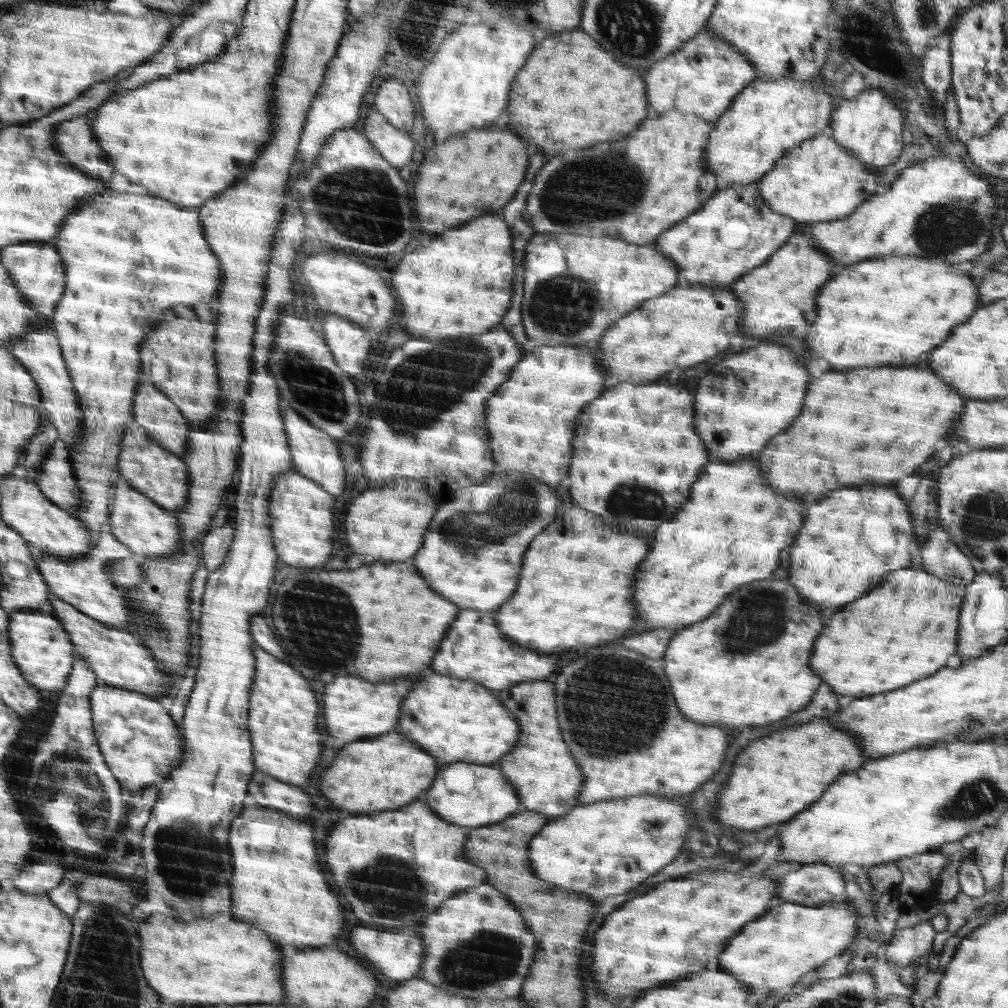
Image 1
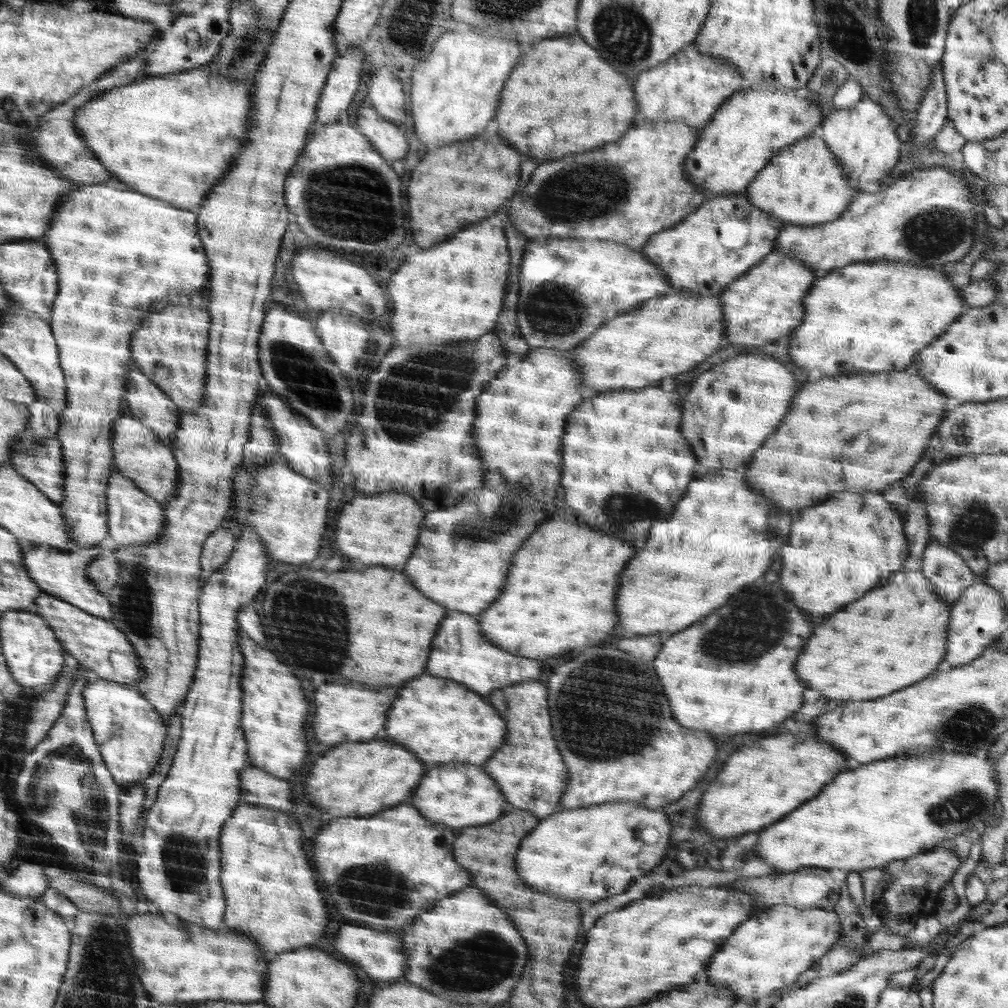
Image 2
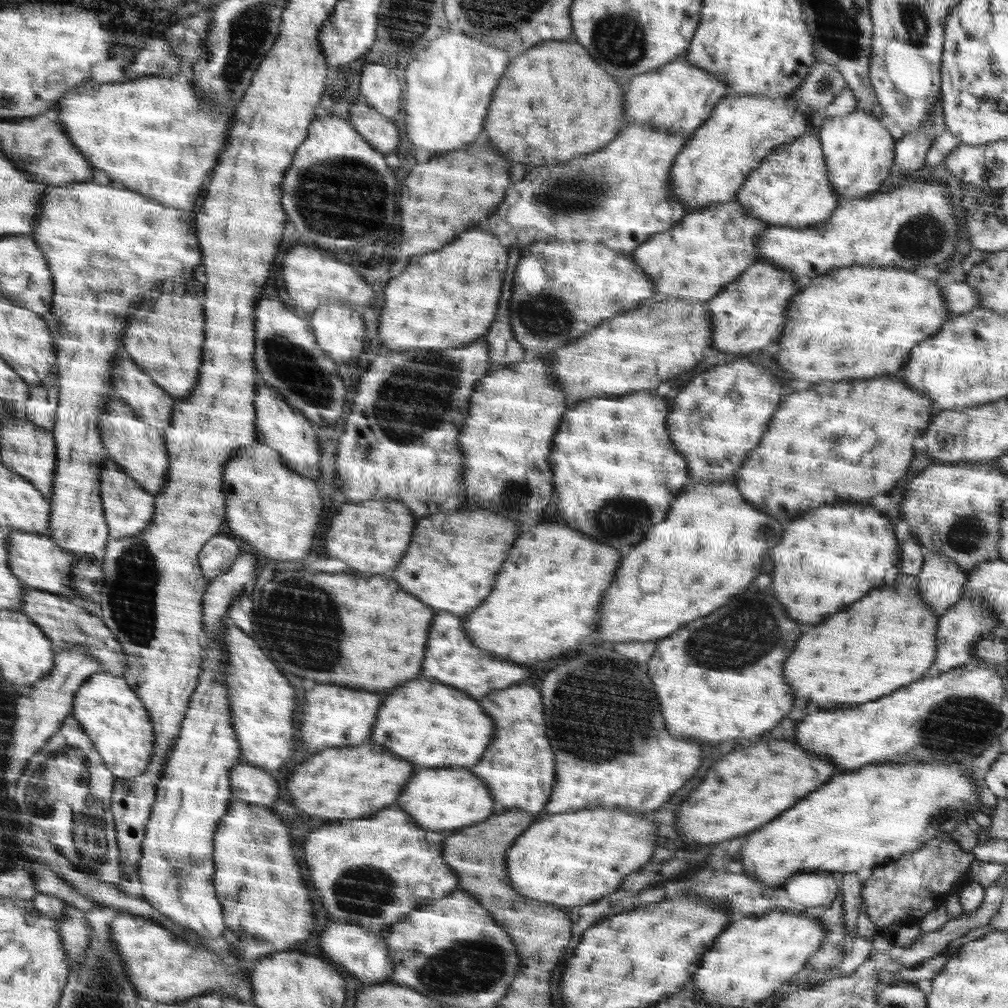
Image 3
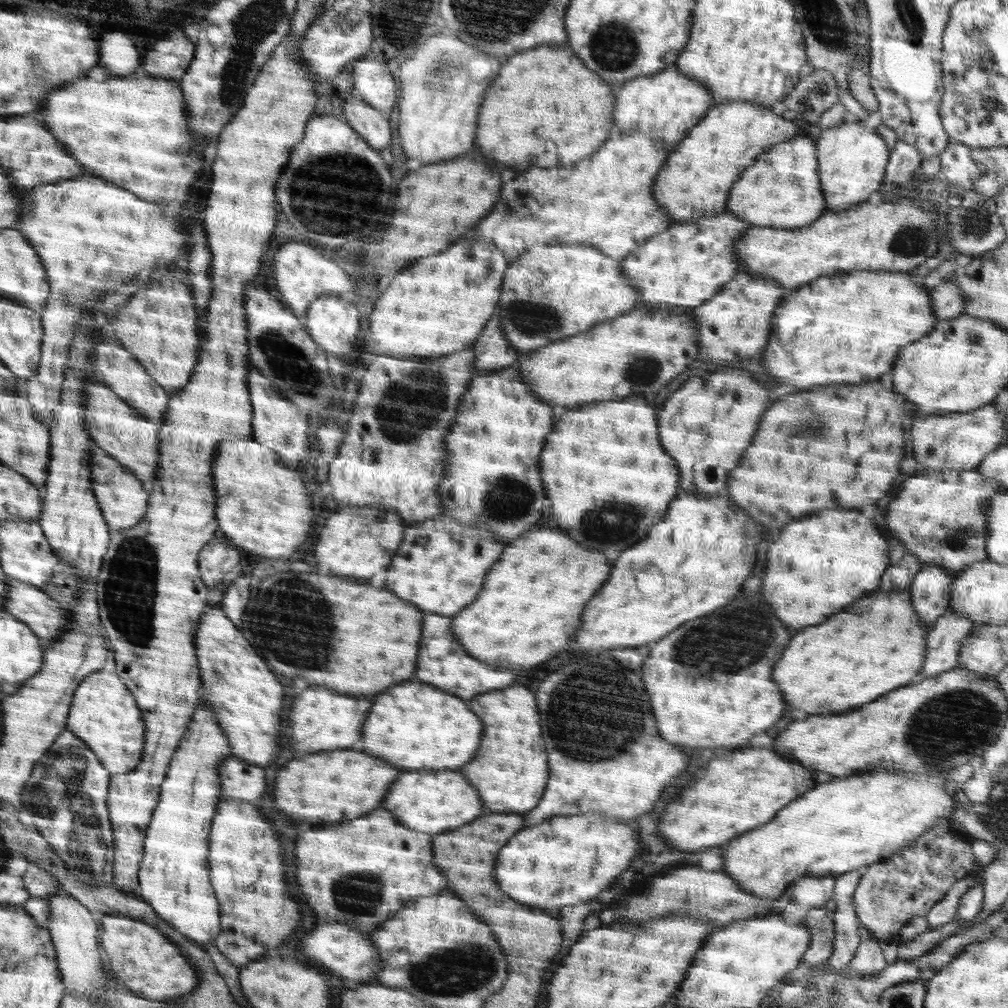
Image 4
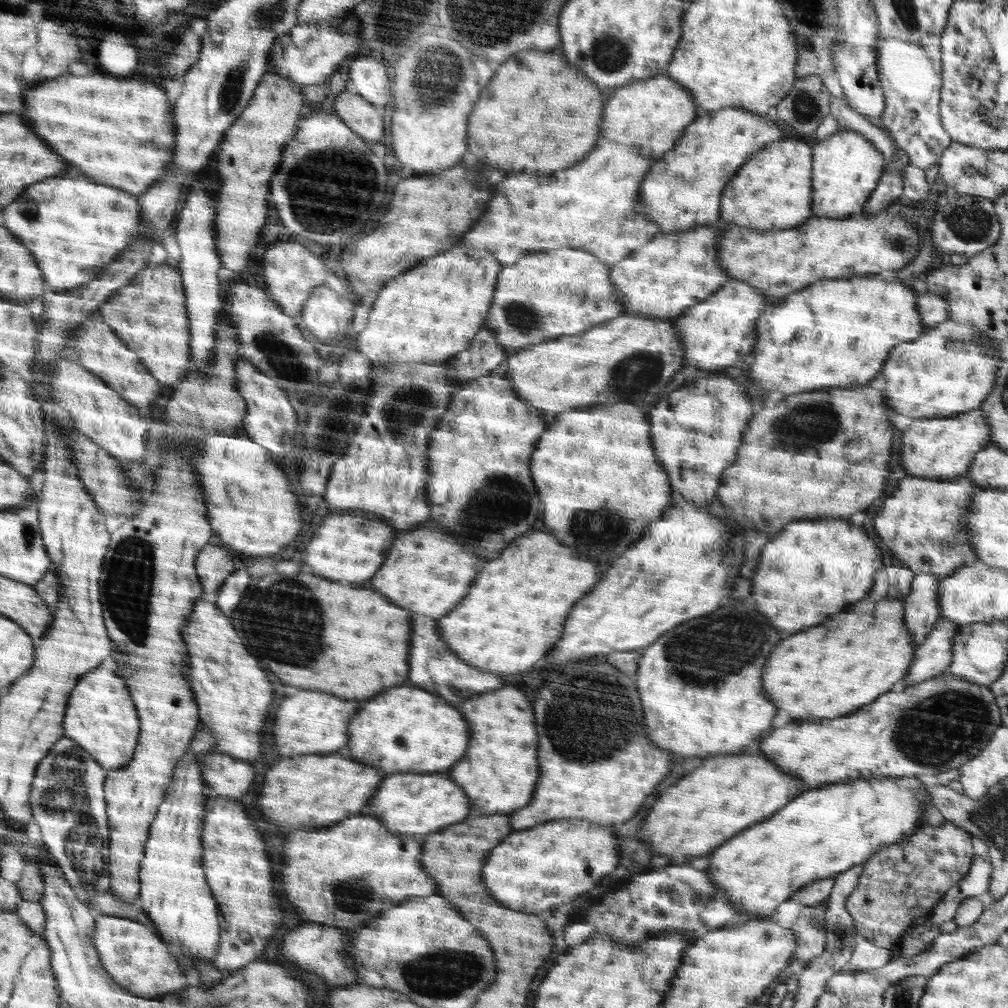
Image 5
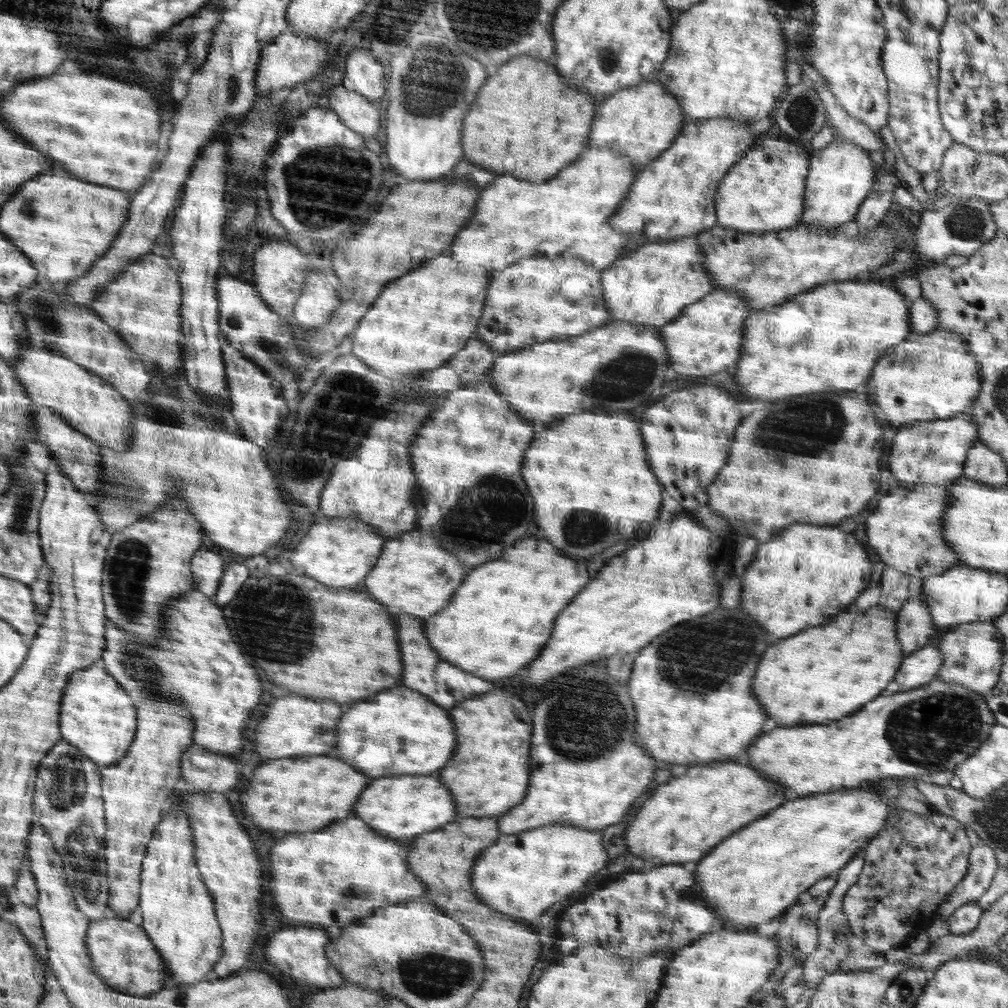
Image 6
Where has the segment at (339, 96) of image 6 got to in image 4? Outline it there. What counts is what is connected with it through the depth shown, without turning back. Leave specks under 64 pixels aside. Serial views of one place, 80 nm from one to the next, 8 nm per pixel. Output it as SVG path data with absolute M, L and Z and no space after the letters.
M346 98L346 102L342 102L342 118L349 123L358 134L366 138L366 142L370 146L380 148L388 148L390 146L390 138L392 138L392 130L390 130L390 122L382 118L382 114L378 112L377 107L370 106L369 103L362 99Z

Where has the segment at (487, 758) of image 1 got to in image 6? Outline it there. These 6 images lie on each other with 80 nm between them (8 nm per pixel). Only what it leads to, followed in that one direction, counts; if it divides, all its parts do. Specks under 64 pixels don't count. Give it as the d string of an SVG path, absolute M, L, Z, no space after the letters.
M396 686L384 690L369 700L360 701L356 706L350 706L338 724L338 746L332 750L332 755L356 767L366 770L372 778L382 778L398 775L430 775L444 768L448 758L454 752L454 722L448 718L445 707L438 706L428 695L410 690L405 686Z

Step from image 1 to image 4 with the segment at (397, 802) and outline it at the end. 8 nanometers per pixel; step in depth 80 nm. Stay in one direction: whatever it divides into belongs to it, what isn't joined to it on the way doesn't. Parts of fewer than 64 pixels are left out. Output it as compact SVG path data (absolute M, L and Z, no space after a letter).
M357 747L312 754L304 756L304 760L290 760L288 768L282 766L278 770L274 778L272 808L284 816L288 814L290 818L312 824L353 821L380 805L380 800L384 801L386 792L392 789L390 784L396 784L396 778L400 778L400 770Z

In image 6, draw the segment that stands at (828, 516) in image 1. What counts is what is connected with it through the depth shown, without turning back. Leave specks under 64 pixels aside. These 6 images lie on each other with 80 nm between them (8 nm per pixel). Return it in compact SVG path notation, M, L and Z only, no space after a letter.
M790 526L778 538L758 546L756 558L742 576L742 612L766 626L776 638L830 622L846 606L853 606L869 583L872 562L865 545L852 532L844 534L836 526Z

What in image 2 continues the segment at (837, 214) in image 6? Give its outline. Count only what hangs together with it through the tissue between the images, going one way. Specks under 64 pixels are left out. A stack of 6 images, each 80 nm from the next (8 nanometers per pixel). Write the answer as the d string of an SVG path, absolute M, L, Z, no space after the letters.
M871 98L860 99L852 108L835 110L826 117L820 132L837 161L841 162L849 182L854 188L868 193L875 193L884 187L884 177L901 158L902 143L898 140L894 118Z

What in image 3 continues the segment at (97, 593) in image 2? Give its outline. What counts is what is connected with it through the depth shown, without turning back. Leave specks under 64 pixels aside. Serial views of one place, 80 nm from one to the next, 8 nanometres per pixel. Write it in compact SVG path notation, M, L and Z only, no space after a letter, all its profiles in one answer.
M8 530L9 533L9 569L13 571L28 587L34 587L41 591L48 591L57 595L62 595L85 608L90 613L96 614L101 611L101 606L97 604L97 597L87 598L75 590L70 590L72 585L71 572L73 564L78 561L73 553L62 550L50 537L44 533L29 533L21 530Z

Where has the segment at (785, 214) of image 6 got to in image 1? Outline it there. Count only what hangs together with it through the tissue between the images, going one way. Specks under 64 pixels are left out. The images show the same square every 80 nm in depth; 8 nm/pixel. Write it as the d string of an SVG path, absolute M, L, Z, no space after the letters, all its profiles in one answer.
M825 130L824 134L802 141L796 148L788 150L784 158L776 162L757 183L757 189L765 204L774 212L793 218L798 223L815 223L843 219L852 214L865 198L872 196L876 188L876 175L868 173L863 162L854 157L844 146L840 146L832 137L832 130Z

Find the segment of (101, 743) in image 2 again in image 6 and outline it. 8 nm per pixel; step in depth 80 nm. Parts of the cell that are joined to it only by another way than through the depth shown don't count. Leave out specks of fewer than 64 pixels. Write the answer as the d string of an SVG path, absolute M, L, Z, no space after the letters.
M102 660L74 674L70 690L66 690L66 706L62 706L61 740L78 747L104 768L118 762L129 749L137 729L137 707L119 682L109 674Z

